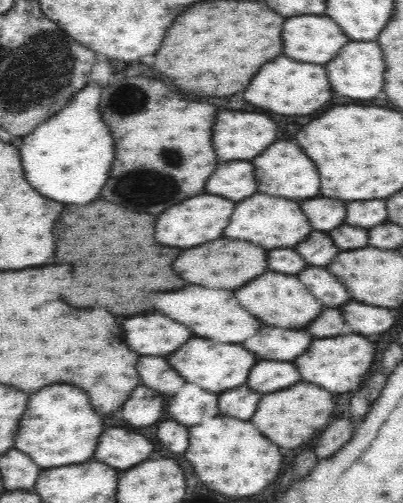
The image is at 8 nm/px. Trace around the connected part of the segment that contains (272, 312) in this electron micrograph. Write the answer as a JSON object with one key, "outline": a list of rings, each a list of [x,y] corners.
{"outline":[[[265,271],[259,277],[255,277],[253,281],[249,281],[247,285],[239,287],[235,291],[235,297],[239,305],[245,311],[249,311],[249,315],[253,315],[255,319],[259,319],[265,325],[281,327],[281,329],[301,329],[321,313],[317,299],[313,299],[309,291],[301,287],[295,275],[279,275],[273,271]]]}

